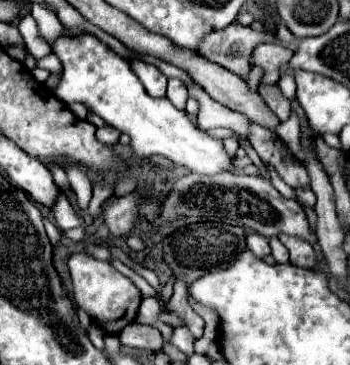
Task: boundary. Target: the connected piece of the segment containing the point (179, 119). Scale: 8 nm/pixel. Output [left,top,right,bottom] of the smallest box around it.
[53,34,237,174]

